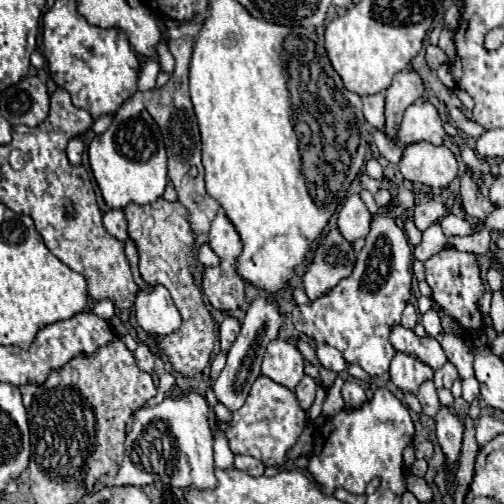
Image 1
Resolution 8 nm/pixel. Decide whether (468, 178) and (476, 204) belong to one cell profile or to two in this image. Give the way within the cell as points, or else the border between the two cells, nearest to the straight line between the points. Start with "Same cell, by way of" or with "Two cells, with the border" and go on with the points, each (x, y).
Same cell, by way of (469, 192)

